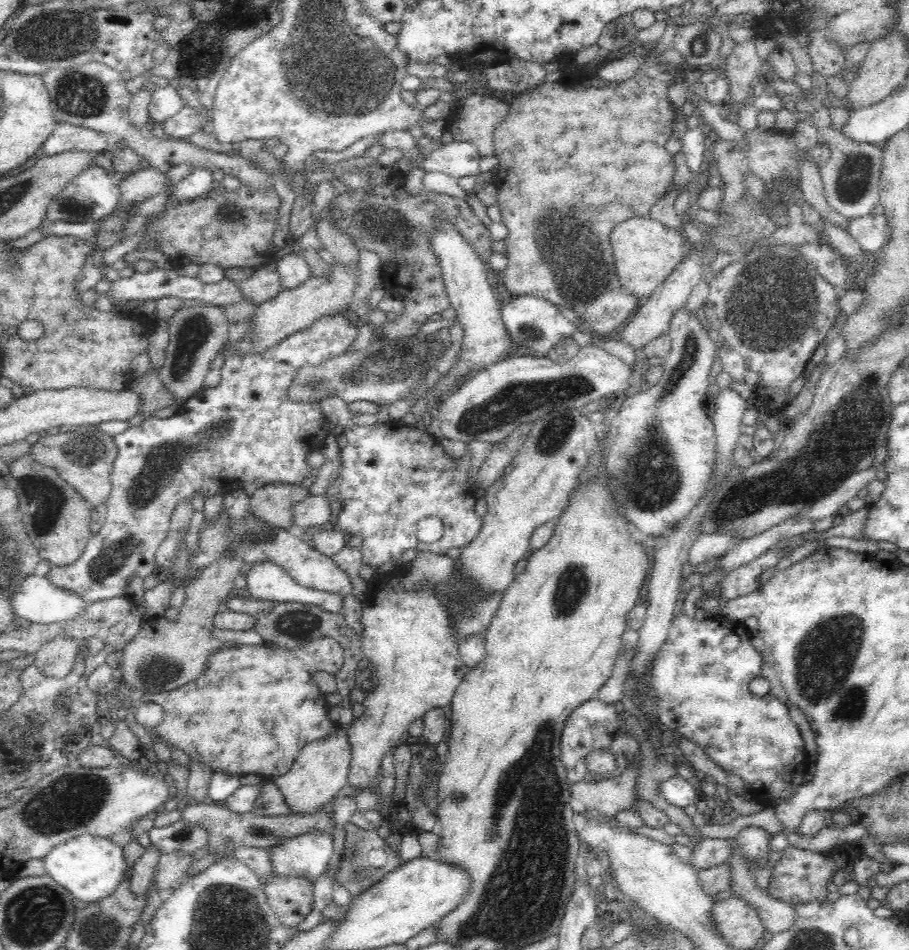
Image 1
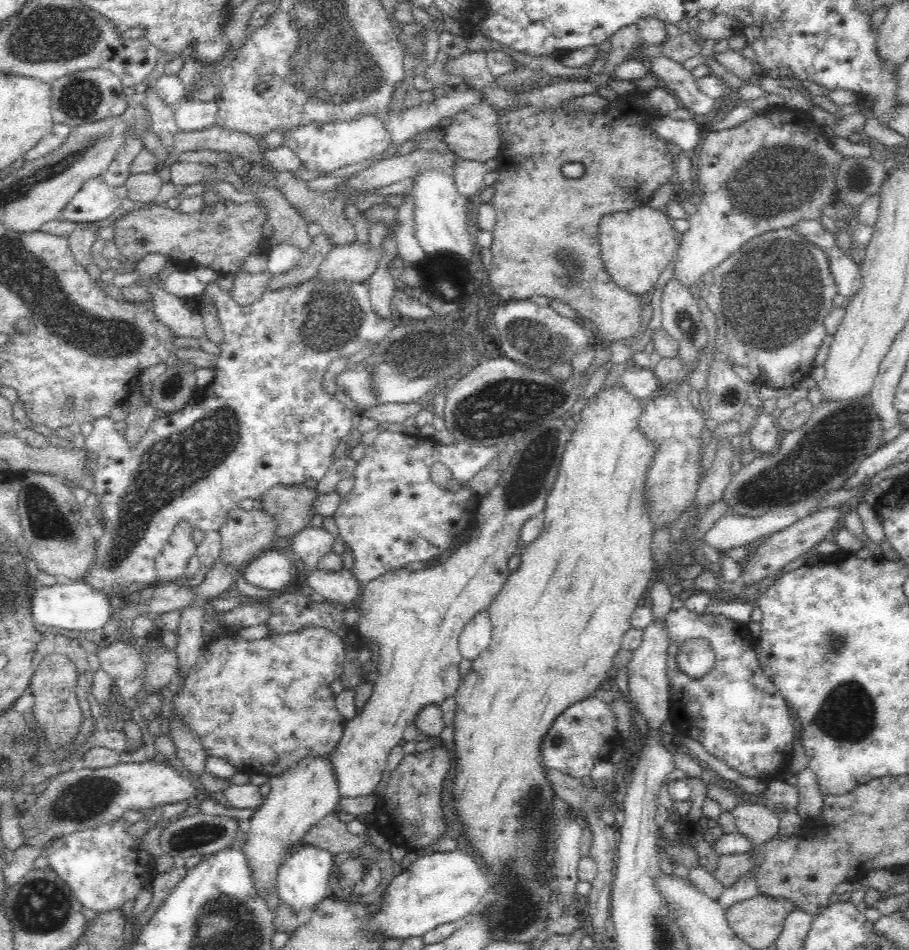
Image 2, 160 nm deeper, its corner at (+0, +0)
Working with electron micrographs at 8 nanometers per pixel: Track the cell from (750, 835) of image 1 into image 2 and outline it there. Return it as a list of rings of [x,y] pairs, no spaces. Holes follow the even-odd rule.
[[[752,798],[749,802],[738,804],[730,812],[736,821],[737,832],[749,836],[754,845],[766,842],[779,833],[780,817],[764,801]]]

